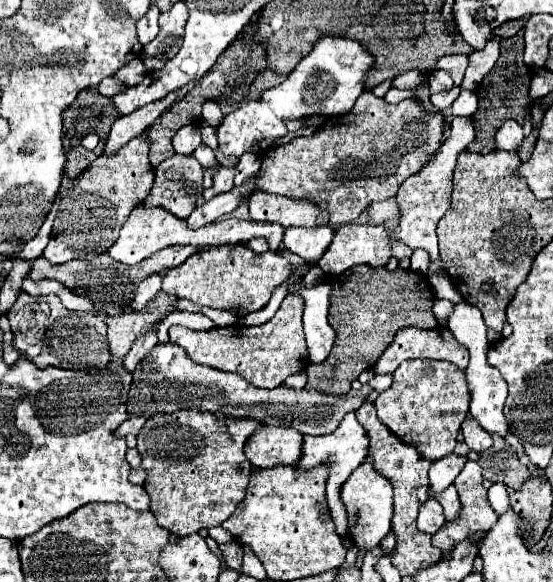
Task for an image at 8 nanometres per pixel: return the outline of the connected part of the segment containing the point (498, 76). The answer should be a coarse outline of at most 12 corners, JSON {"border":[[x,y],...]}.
{"border":[[524,33],[500,39],[500,59],[478,85],[468,151],[496,149],[496,129],[524,121],[532,69]]}

